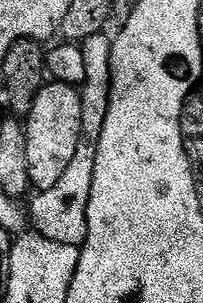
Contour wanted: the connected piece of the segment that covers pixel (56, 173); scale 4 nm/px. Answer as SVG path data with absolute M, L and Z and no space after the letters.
M58 82L44 83L37 94L31 112L25 118L27 130L27 158L29 158L29 178L32 189L44 192L53 186L65 174L73 154L77 154L77 146L81 134L81 92L74 84Z

